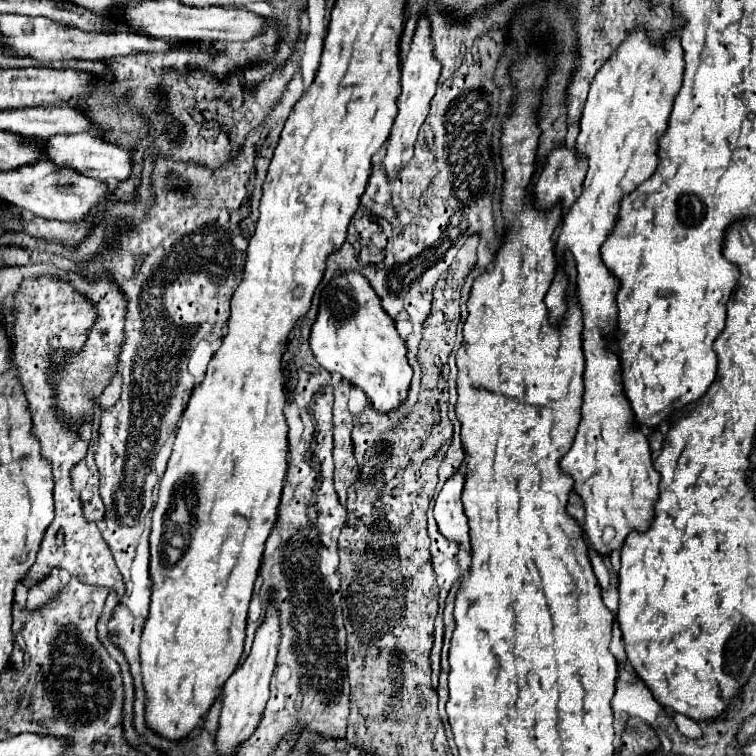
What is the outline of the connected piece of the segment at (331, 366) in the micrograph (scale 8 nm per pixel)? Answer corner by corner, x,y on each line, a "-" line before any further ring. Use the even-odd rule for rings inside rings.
349,271
335,277
321,291
321,305
317,321
311,327
309,343
319,365
359,387
369,397
375,411
393,411
407,399
413,379
413,369
407,361
407,345
367,277

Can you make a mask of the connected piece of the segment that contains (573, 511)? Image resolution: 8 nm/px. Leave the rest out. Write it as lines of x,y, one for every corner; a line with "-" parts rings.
571,493
571,501
569,501
569,515
573,517
585,517
585,507
581,503
581,497
577,493

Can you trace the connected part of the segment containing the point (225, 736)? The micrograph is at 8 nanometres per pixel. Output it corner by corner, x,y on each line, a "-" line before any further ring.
269,601
265,617
255,633
255,641
253,641
249,657
241,663
241,667
235,669
235,673
223,685
225,701
223,701
223,709
221,709
221,717
219,717
219,731
217,731
217,751
221,755
231,755
233,747
239,745
243,739
247,739
247,735
251,735
251,731
255,731
255,727
259,725
263,707
269,699
269,681
277,667
277,653
279,653
279,645
281,645
279,615
281,613
279,613
277,605
273,601

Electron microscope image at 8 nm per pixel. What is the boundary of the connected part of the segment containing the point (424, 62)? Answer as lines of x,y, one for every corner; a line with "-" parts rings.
421,17
417,31
415,31
415,37
411,41
411,51
409,51
409,55
403,61
403,67
401,67
401,81
399,81
401,83
401,95
397,99
399,113
395,117
395,125
393,125
389,141
387,141
387,155
385,155
385,161
383,161
389,179
399,177
401,169
413,159
413,145
415,145
419,127
423,125
427,111
429,111
429,101
435,95
435,83
437,83
441,69
439,69
439,63
433,57
433,47
431,47
429,37
431,37
429,21
425,17

